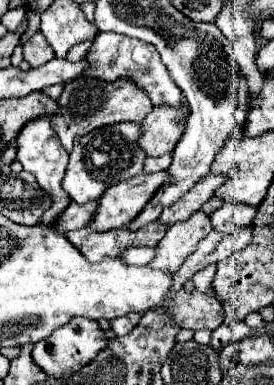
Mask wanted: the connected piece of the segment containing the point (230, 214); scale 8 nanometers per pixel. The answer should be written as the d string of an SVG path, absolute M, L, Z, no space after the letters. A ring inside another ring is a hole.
M223 204L219 210L211 214L213 230L223 234L233 234L239 228L245 228L255 218L255 208L247 204Z

